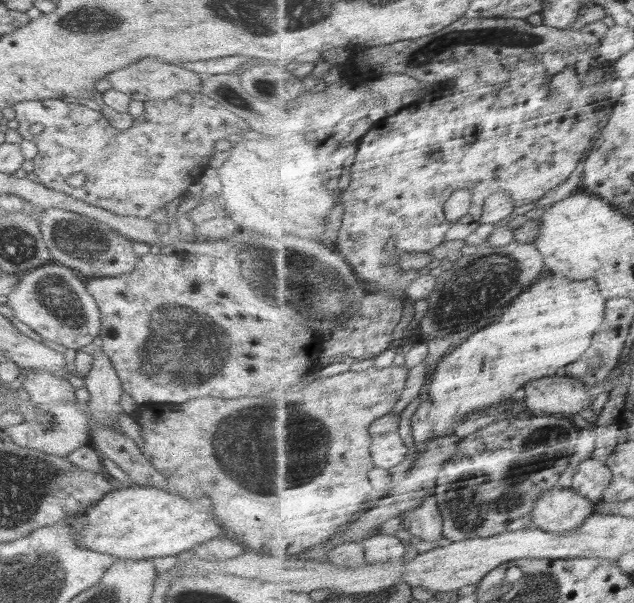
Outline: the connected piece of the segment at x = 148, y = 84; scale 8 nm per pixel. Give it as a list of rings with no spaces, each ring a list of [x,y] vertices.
[[[147,57],[132,63],[125,68],[118,68],[108,73],[105,78],[114,89],[125,93],[132,100],[147,102],[154,99],[170,99],[182,92],[200,89],[201,75],[183,68],[180,64],[169,64],[158,58]]]

